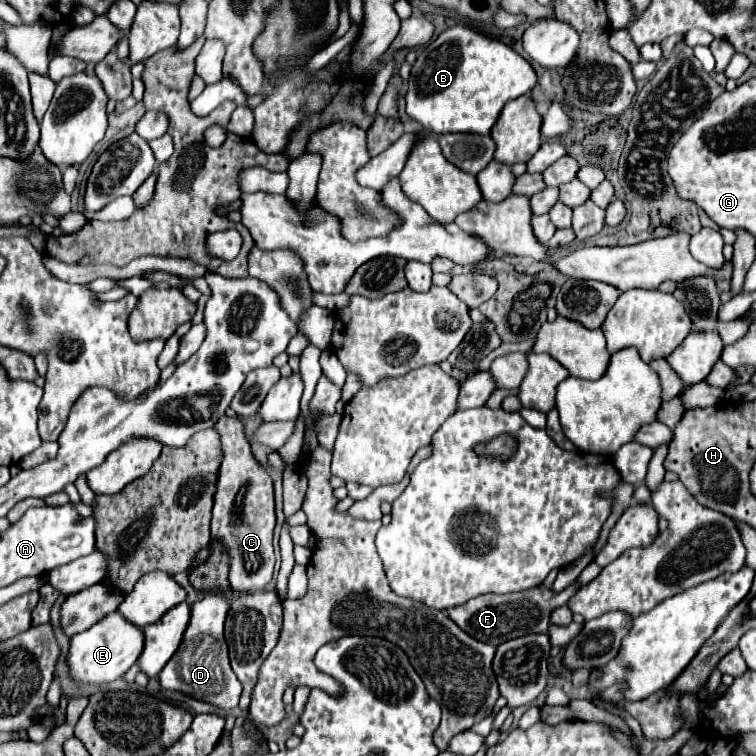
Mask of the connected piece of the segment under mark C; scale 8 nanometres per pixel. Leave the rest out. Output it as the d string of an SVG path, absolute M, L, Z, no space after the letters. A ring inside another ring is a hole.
M222 416L214 426L222 438L224 460L218 474L218 488L212 510L212 542L220 542L230 556L228 582L232 590L262 590L274 572L272 530L276 524L274 514L274 482L266 468L254 458L246 430L238 416Z

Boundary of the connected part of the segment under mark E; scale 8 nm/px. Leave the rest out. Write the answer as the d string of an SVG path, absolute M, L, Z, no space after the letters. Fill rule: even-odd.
M112 612L100 622L96 622L92 628L72 636L70 654L68 654L70 674L74 680L82 684L88 684L88 682L104 684L124 676L126 670L132 664L136 664L142 650L144 650L144 628L134 626L120 612Z

